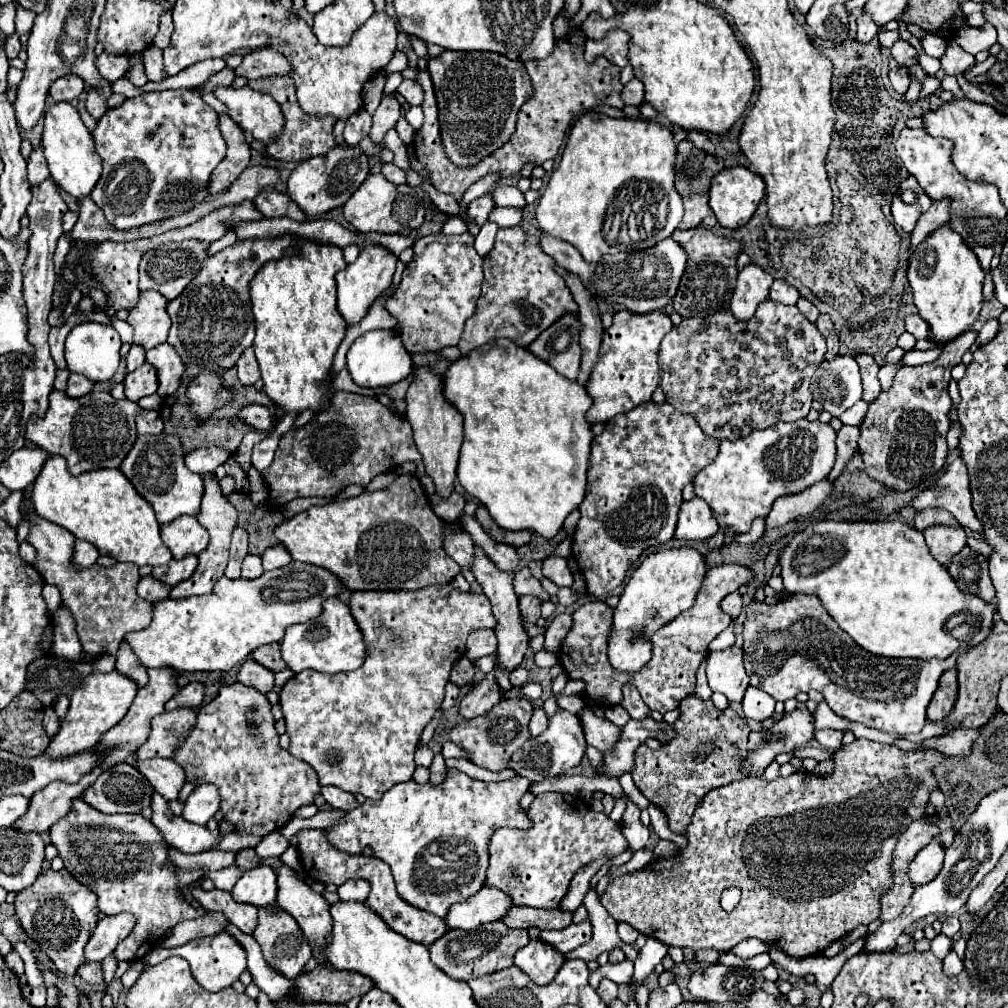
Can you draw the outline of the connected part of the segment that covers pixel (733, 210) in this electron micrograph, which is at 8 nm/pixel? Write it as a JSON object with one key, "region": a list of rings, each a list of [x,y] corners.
{"region":[[[746,166],[724,168],[712,178],[710,208],[724,228],[744,226],[764,198],[764,180]]]}

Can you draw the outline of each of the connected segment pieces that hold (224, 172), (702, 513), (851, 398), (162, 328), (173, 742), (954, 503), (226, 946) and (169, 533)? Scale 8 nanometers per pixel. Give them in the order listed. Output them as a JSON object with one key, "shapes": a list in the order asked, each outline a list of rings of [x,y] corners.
{"shapes":[[[[220,116],[220,132],[228,144],[228,150],[226,158],[212,172],[212,180],[208,184],[210,194],[218,194],[228,188],[250,162],[250,146],[244,140],[244,132],[230,120],[230,116]]],[[[698,496],[684,502],[680,508],[680,518],[676,526],[676,538],[680,540],[704,540],[720,530],[716,518],[712,516],[708,504]]],[[[836,356],[830,362],[824,360],[816,370],[816,374],[812,376],[810,390],[814,400],[818,400],[824,406],[824,410],[828,410],[832,416],[842,416],[844,410],[848,410],[862,398],[862,382],[854,356]]],[[[148,290],[140,294],[136,308],[130,310],[126,322],[134,328],[132,344],[142,344],[146,350],[166,342],[170,330],[170,316],[166,312],[168,300],[160,292]]],[[[176,708],[170,712],[162,712],[152,720],[152,732],[148,740],[138,748],[136,756],[140,760],[146,758],[172,758],[174,750],[182,744],[184,730],[176,730],[176,722],[196,722],[196,714],[192,708]]],[[[956,458],[942,478],[928,490],[924,490],[914,502],[910,502],[916,510],[924,508],[944,508],[954,514],[954,518],[974,532],[982,532],[982,524],[974,516],[972,498],[968,488],[968,472],[964,468],[964,460]]],[[[220,932],[216,936],[206,936],[204,940],[190,940],[188,944],[176,946],[176,948],[160,948],[160,946],[156,946],[146,956],[146,962],[152,966],[152,964],[158,964],[160,960],[166,960],[170,956],[180,956],[180,958],[188,960],[196,982],[202,988],[206,988],[208,992],[220,992],[220,990],[232,986],[240,978],[240,974],[246,970],[246,952],[240,946],[240,942],[234,940],[234,936],[230,936],[228,932]]],[[[180,516],[162,524],[162,542],[170,548],[172,558],[180,560],[188,554],[200,554],[208,546],[208,532],[192,516]]]]}

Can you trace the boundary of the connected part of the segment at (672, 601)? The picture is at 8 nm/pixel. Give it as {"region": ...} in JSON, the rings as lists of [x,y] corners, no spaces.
{"region":[[[690,546],[664,548],[644,558],[644,562],[632,572],[628,584],[624,586],[620,602],[614,608],[614,632],[610,634],[608,658],[616,670],[636,672],[650,660],[650,638],[642,636],[652,636],[658,628],[674,620],[684,610],[692,608],[704,574],[704,556]]]}

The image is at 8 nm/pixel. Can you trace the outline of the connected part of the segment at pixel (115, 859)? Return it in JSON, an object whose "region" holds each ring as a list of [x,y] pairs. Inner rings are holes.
{"region":[[[82,798],[74,800],[72,810],[50,828],[52,844],[66,860],[66,868],[90,890],[98,894],[98,908],[102,914],[130,912],[136,916],[136,926],[114,950],[118,960],[144,958],[150,938],[164,936],[166,928],[178,922],[198,918],[204,910],[194,910],[178,892],[188,876],[202,876],[196,872],[182,872],[172,866],[168,858],[168,844],[158,828],[142,814],[104,814],[88,806]]]}

